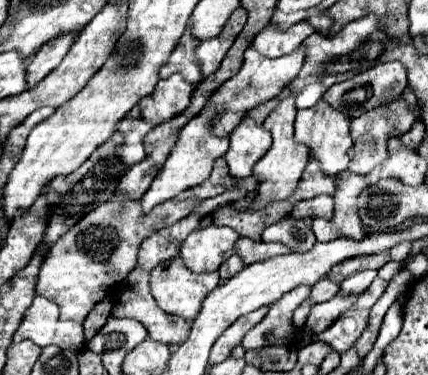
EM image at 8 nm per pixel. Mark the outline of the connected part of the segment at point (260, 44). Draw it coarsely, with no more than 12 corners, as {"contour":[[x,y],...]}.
{"contour":[[305,21],[285,31],[267,25],[253,45],[265,57],[299,47],[313,29]]}

